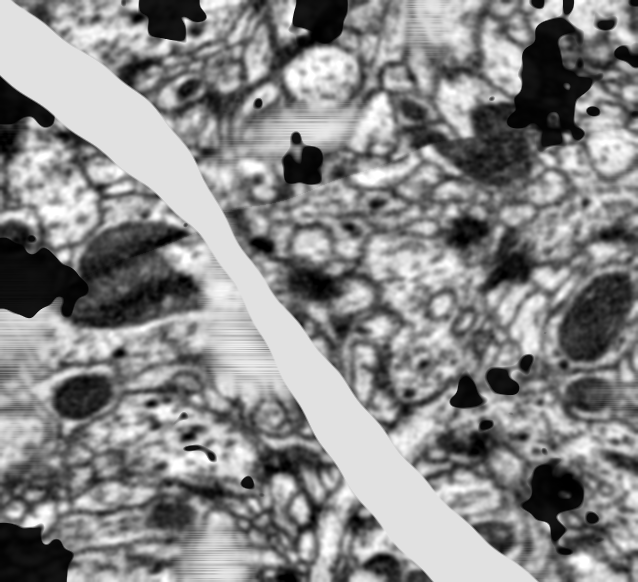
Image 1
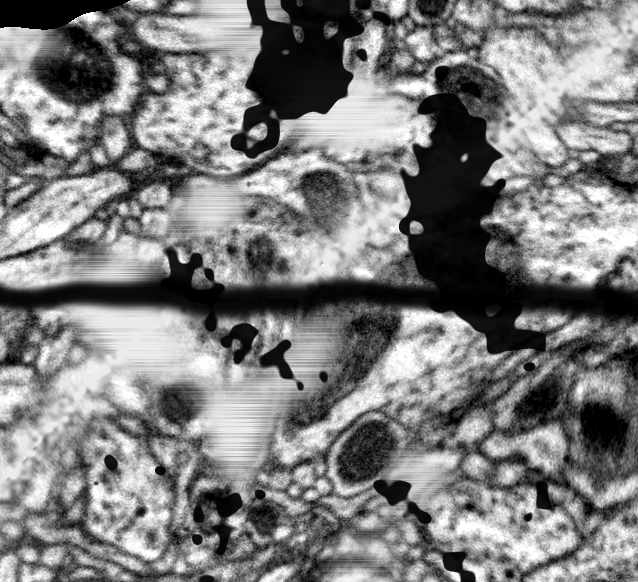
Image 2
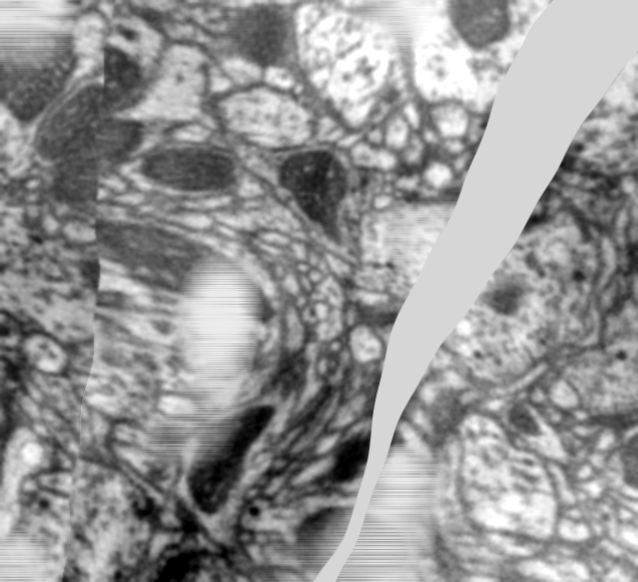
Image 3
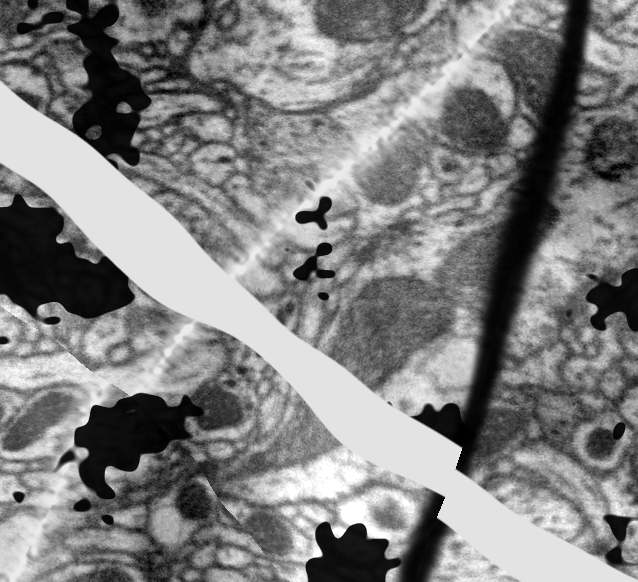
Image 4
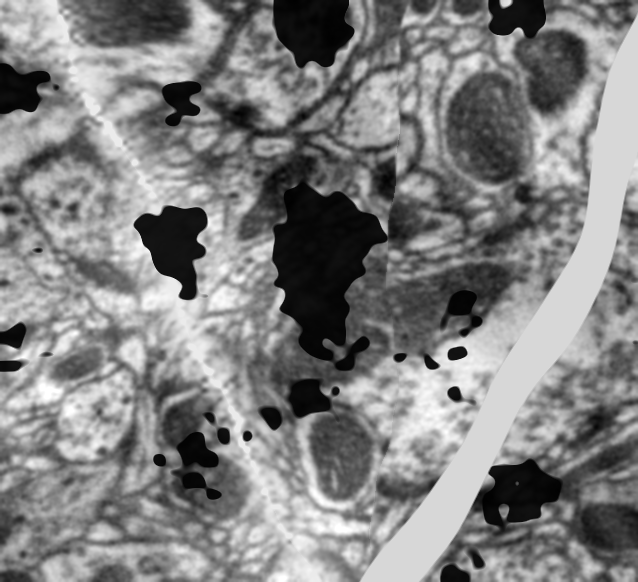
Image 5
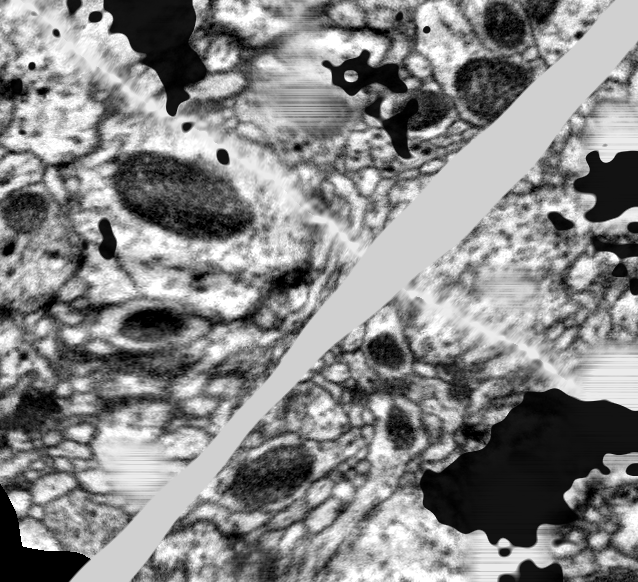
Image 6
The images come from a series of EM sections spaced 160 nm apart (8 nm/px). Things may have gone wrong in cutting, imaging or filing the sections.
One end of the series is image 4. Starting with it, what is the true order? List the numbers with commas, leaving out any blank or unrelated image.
4, 2, 5, 3, 6, 1

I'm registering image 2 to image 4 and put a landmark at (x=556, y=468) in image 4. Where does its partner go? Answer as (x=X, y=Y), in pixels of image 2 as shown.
(x=563, y=472)

